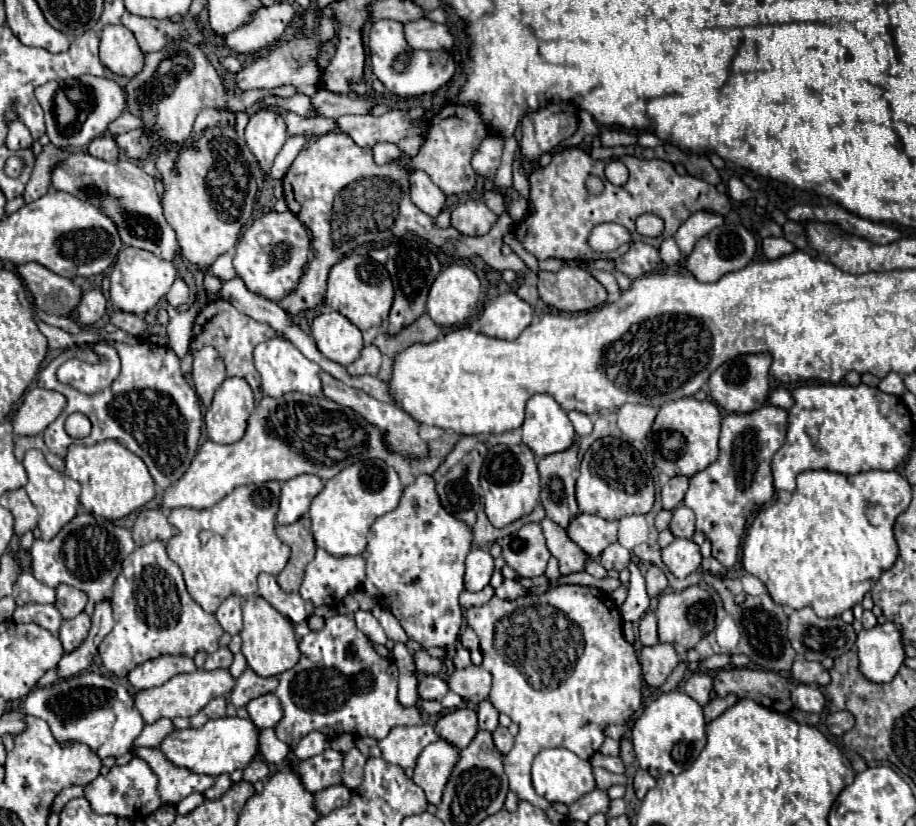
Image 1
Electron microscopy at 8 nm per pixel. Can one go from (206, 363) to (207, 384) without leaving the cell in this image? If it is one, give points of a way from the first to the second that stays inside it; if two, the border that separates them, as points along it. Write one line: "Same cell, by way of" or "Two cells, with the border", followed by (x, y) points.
Same cell, by way of (207, 374)

